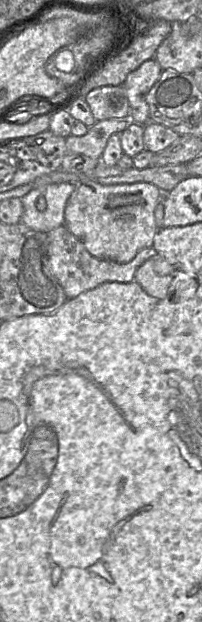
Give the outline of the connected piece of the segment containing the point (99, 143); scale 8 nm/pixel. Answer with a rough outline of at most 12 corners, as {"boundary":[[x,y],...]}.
{"boundary":[[130,119],[97,121],[83,136],[66,137],[67,153],[100,160],[109,137]]}

